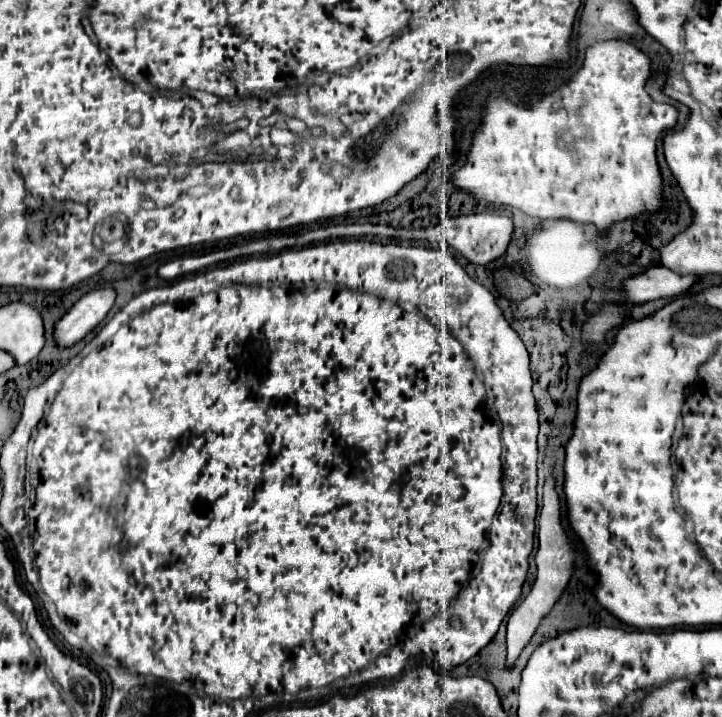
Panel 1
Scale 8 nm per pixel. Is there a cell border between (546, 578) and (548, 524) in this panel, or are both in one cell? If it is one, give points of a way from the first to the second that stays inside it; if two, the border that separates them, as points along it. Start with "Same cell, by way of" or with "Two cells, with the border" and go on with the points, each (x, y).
Same cell, by way of (554, 551)

